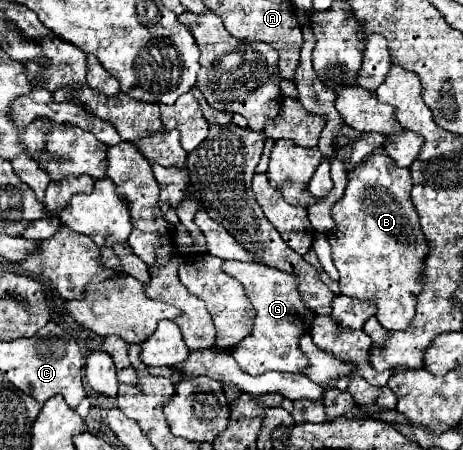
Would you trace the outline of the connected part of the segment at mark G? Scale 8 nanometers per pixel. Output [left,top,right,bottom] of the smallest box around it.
[223,260,315,376]

